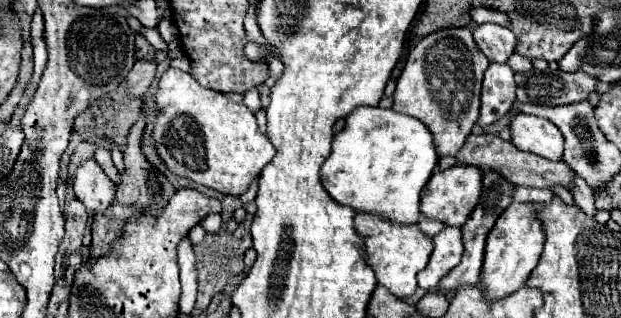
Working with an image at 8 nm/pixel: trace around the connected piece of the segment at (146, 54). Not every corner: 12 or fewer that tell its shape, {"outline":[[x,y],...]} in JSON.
{"outline":[[136,34],[136,60],[156,60],[156,50]]}

